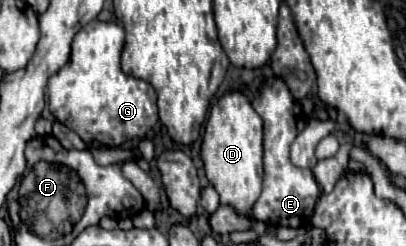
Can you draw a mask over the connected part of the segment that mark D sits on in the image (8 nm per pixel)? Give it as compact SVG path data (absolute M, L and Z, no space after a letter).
M229 91L211 107L201 143L201 159L209 183L219 193L221 205L231 205L239 217L249 217L253 203L261 195L263 121L245 95Z

